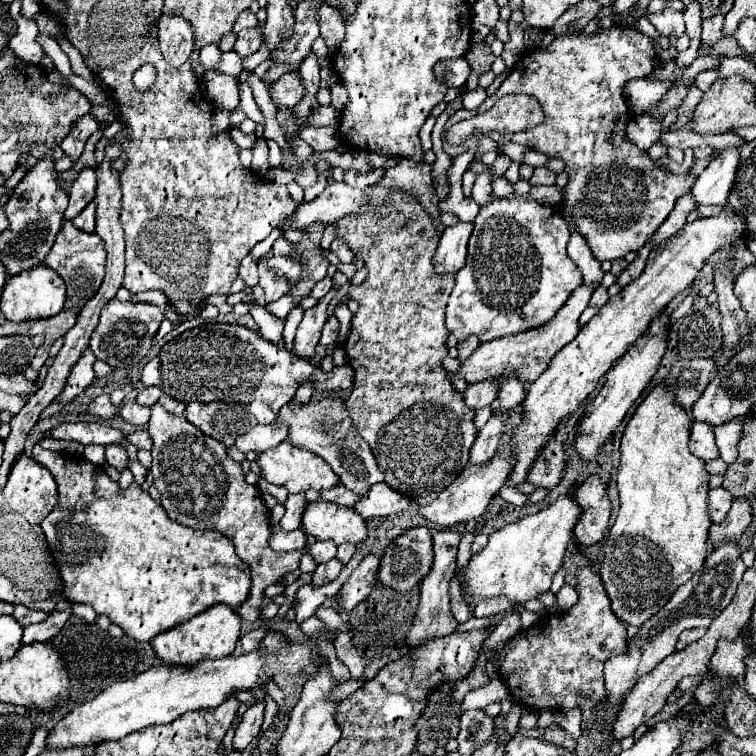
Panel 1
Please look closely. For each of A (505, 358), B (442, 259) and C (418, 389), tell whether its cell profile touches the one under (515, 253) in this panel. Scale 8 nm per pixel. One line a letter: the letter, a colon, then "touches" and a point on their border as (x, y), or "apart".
A: touches (535, 327)
B: touches (467, 248)
C: touches (446, 304)

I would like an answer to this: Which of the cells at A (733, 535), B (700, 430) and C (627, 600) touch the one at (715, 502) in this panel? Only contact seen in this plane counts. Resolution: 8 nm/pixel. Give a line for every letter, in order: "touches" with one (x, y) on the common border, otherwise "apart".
A: touches (726, 514)
B: apart
C: touches (708, 507)

